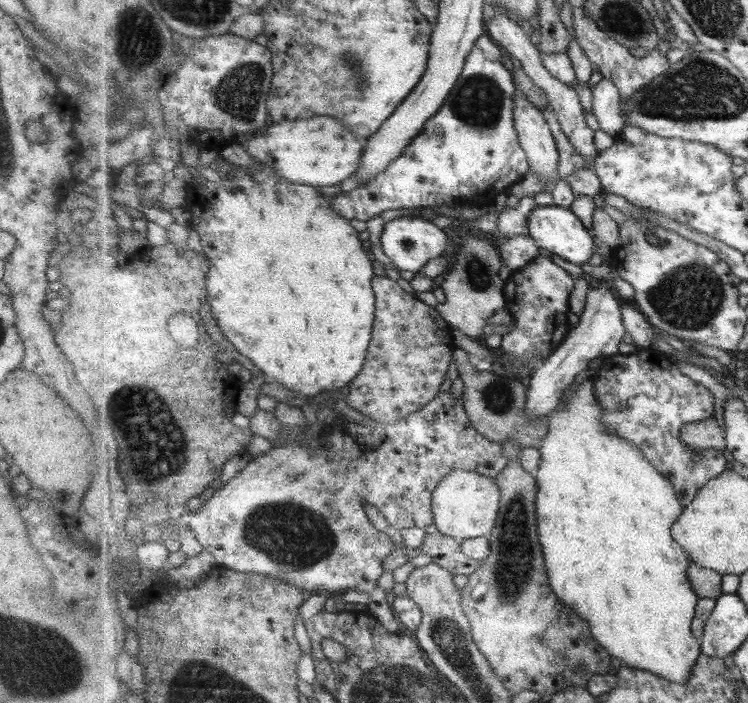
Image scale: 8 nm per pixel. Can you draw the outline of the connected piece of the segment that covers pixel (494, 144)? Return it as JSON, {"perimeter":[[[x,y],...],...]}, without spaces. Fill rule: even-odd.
{"perimeter":[[[489,34],[479,36],[477,42],[475,42],[475,48],[471,50],[471,54],[467,56],[465,60],[465,66],[463,66],[463,72],[459,78],[459,82],[455,86],[454,90],[448,94],[445,104],[443,104],[442,109],[428,121],[428,124],[423,127],[422,133],[420,136],[414,138],[414,141],[411,143],[410,148],[407,148],[406,152],[403,153],[403,156],[396,158],[392,163],[390,168],[378,174],[374,180],[370,180],[370,184],[366,186],[360,186],[354,191],[338,194],[336,197],[332,198],[330,206],[332,210],[336,212],[339,216],[347,219],[357,219],[362,220],[364,223],[373,220],[375,216],[379,216],[381,212],[385,210],[400,210],[406,208],[419,208],[422,207],[435,207],[435,206],[445,206],[455,207],[458,205],[464,206],[483,206],[484,204],[491,202],[495,196],[499,194],[507,194],[507,192],[513,188],[519,181],[522,181],[527,172],[530,171],[531,161],[527,156],[526,150],[521,146],[518,130],[516,129],[514,123],[514,94],[517,92],[516,84],[514,80],[514,73],[509,72],[503,64],[503,50],[497,46],[497,42],[490,37]]]}

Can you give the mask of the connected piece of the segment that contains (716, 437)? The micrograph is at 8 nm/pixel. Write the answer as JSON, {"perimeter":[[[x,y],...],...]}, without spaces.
{"perimeter":[[[714,416],[681,428],[681,442],[696,449],[715,448],[721,451],[728,446],[726,430],[717,424]]]}

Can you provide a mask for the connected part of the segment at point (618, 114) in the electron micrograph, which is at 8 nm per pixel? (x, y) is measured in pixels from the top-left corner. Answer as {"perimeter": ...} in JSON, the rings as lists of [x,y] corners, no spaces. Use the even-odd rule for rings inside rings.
{"perimeter":[[[601,79],[594,87],[592,97],[592,113],[597,118],[600,128],[618,138],[626,126],[622,117],[623,98],[619,88],[613,80]]]}

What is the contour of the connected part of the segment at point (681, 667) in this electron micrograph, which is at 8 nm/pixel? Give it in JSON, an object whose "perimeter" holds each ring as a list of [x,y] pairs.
{"perimeter":[[[588,377],[574,387],[572,395],[562,405],[559,405],[559,408],[549,419],[549,434],[539,446],[543,460],[541,460],[541,466],[535,475],[539,486],[537,498],[538,533],[544,550],[547,571],[549,571],[550,585],[577,619],[585,620],[592,626],[593,638],[597,639],[610,652],[611,656],[620,659],[622,664],[627,664],[631,668],[650,670],[663,678],[683,684],[689,680],[690,670],[697,659],[703,655],[701,640],[695,638],[692,629],[696,608],[701,598],[687,577],[687,570],[691,566],[690,556],[672,534],[673,525],[683,514],[685,507],[682,502],[679,502],[671,479],[662,475],[645,458],[645,454],[641,452],[639,446],[631,444],[625,438],[611,436],[607,432],[607,426],[603,424],[603,407],[598,399],[594,383],[593,378]]]}

